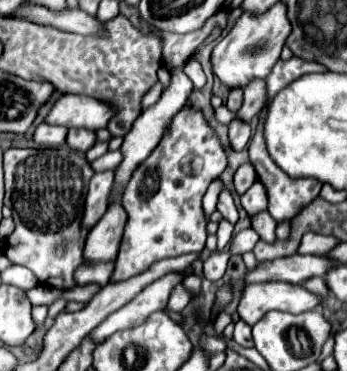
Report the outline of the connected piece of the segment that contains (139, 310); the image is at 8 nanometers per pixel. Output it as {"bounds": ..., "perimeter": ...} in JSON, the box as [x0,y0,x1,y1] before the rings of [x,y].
{"bounds":[88,272,182,344],"perimeter":[[[182,272],[180,274],[166,274],[160,280],[152,282],[152,286],[146,286],[132,302],[128,302],[126,306],[122,306],[120,310],[116,310],[114,314],[110,314],[104,322],[100,322],[88,336],[92,338],[94,344],[104,342],[106,338],[110,338],[116,330],[128,330],[128,328],[136,328],[138,324],[142,324],[152,312],[158,312],[162,308],[166,308],[168,298],[172,288],[182,282]]]}

